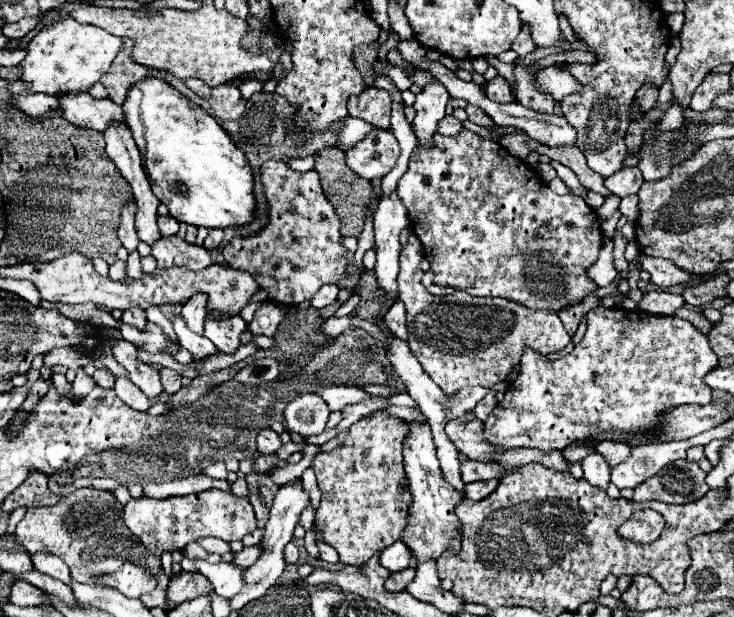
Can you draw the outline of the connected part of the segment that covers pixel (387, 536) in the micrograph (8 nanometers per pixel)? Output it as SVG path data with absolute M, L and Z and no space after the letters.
M374 414L372 418L362 418L350 428L350 436L346 442L332 450L320 452L312 468L318 478L318 488L322 492L322 502L316 510L316 526L324 534L324 542L328 542L338 554L342 564L360 566L372 558L374 552L384 550L386 546L394 544L406 524L408 506L410 506L410 492L408 488L402 490L404 478L404 464L402 464L402 440L408 434L408 426L400 418L392 418L386 414Z

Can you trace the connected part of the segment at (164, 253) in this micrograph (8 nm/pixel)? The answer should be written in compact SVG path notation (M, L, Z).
M162 236L152 244L152 256L158 262L158 268L188 268L194 272L212 264L212 258L204 246L188 244L178 236Z

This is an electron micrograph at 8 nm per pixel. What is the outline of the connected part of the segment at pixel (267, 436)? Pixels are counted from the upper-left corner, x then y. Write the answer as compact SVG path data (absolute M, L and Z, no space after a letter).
M264 428L260 434L258 434L258 452L268 456L268 454L274 454L282 448L282 440L280 436L272 430L272 428Z

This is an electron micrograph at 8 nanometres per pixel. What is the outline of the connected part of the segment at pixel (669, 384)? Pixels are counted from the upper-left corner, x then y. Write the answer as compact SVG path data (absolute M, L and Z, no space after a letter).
M592 308L588 312L586 334L568 356L548 360L540 352L524 348L516 380L486 418L486 440L500 448L532 446L548 452L564 450L574 440L584 440L584 436L594 436L604 430L628 436L628 432L636 432L636 428L656 426L658 414L670 406L712 402L712 388L708 388L704 376L714 368L718 368L718 356L712 352L708 336L688 320L654 316L642 310Z

